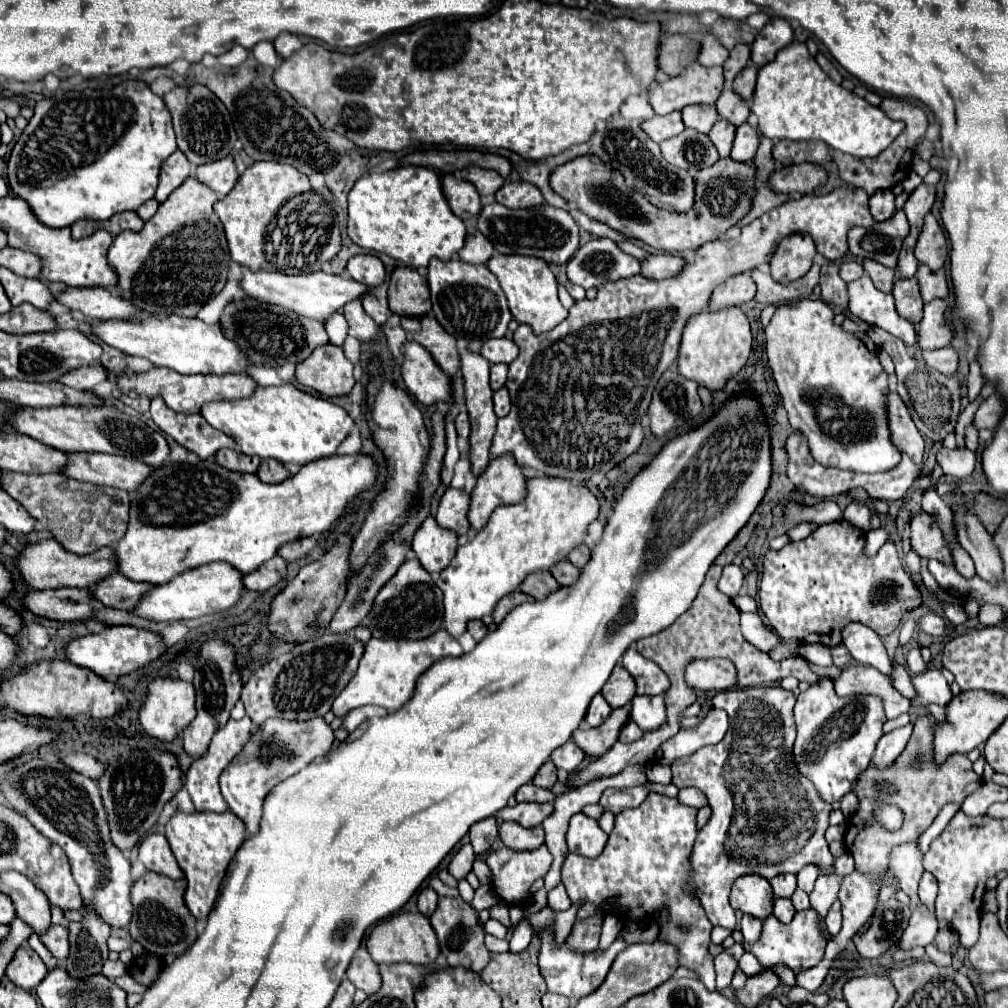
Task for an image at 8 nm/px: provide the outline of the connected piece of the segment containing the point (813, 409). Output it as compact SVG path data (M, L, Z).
M799 299L779 305L765 329L767 355L777 381L783 407L795 431L803 433L811 455L825 467L847 469L855 473L879 473L899 465L901 453L895 449L887 423L887 373L877 359L877 345L867 333L847 333L833 323L833 309L821 299Z

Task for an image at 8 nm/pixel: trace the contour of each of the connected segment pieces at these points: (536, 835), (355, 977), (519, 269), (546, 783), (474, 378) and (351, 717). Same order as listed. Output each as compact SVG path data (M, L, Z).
M503 821L499 825L499 839L505 847L515 851L531 851L545 843L545 831L543 827L525 829L515 821Z
M353 959L349 969L347 969L347 979L357 987L357 989L363 989L367 995L373 995L379 991L379 967L375 961L367 959L367 961L361 961L361 959Z
M493 255L487 267L499 279L513 317L519 323L531 325L535 335L551 331L567 317L567 309L561 305L557 297L557 279L543 259L519 257L519 255Z
M547 761L545 765L541 765L541 769L537 771L537 775L533 777L533 783L537 787L543 787L543 789L551 789L557 781L557 769L551 761Z
M463 349L461 353L461 375L463 375L463 385L465 385L465 403L469 411L469 421L471 421L471 435L469 435L469 461L471 461L471 471L475 477L483 473L483 469L489 463L489 445L491 437L495 435L495 425L497 417L493 413L493 391L489 387L489 361L483 361L479 353L471 353Z
M357 707L357 709L353 709L353 711L349 711L349 713L345 715L343 727L345 727L347 731L353 731L353 729L357 729L363 721L367 721L367 719L371 719L371 717L385 717L385 715L387 715L387 711L381 709L381 707Z

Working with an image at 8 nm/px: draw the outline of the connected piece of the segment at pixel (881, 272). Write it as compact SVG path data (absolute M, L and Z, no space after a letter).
M863 261L863 267L865 267L865 273L871 277L871 281L875 283L875 287L879 291L885 291L889 293L893 289L893 279L895 279L895 271L893 269L887 269L885 265L879 265L875 261Z

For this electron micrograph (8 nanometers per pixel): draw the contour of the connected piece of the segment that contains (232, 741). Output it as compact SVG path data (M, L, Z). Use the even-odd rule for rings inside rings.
M243 717L239 721L229 719L227 725L223 725L213 735L207 753L191 763L189 771L185 773L185 787L191 795L197 811L217 811L217 813L227 811L227 803L223 801L223 797L219 793L219 773L223 773L223 769L233 761L235 753L239 753L239 749L243 747L243 741L247 741L247 737L251 735L251 729L253 729L253 721L249 717Z

